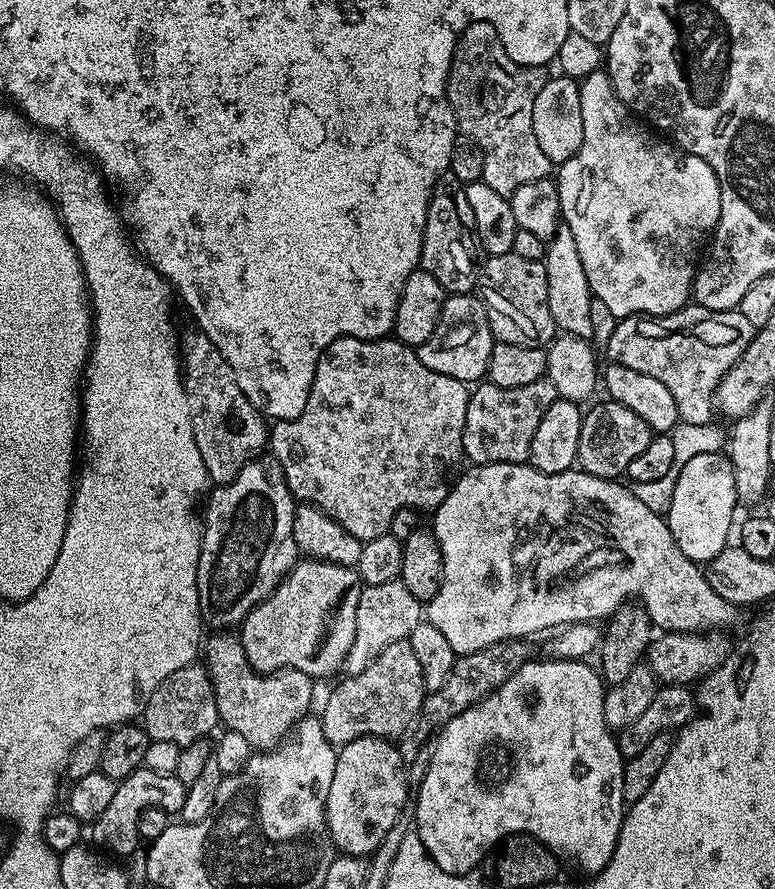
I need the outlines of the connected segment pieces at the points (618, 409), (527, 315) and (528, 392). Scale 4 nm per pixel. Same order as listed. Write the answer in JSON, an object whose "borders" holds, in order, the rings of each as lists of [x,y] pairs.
{"borders":[[[[605,399],[603,403],[593,403],[593,408],[583,413],[576,464],[598,478],[615,480],[623,477],[630,462],[634,462],[634,458],[638,458],[638,454],[642,454],[642,450],[650,446],[654,433],[650,426],[646,426],[646,422],[642,422],[642,418],[638,418],[638,414],[634,414],[634,410],[626,410],[626,406],[609,399]]],[[[512,251],[488,256],[478,277],[478,295],[493,321],[505,320],[510,327],[503,339],[509,344],[547,346],[556,339],[558,329],[550,314],[550,290],[546,286],[546,266],[543,260],[521,258]]],[[[547,378],[530,382],[526,386],[498,386],[480,382],[471,389],[466,406],[466,426],[462,430],[464,456],[472,459],[473,465],[510,462],[522,464],[530,454],[530,442],[538,430],[538,422],[546,410],[557,400],[554,382]]]]}

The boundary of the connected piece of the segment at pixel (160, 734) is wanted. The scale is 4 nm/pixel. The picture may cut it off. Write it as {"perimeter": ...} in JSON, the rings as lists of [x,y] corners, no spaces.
{"perimeter":[[[193,662],[168,675],[154,690],[142,710],[142,727],[149,739],[172,741],[184,747],[192,741],[205,739],[220,724],[213,684],[205,665]]]}

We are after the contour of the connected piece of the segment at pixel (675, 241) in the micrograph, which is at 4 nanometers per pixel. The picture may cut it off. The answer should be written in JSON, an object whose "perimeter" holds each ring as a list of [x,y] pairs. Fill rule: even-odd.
{"perimeter":[[[597,70],[590,73],[579,81],[579,86],[580,97],[582,98],[582,146],[578,150],[578,154],[574,154],[574,158],[570,158],[565,164],[559,165],[554,179],[558,190],[558,198],[560,199],[560,215],[563,223],[570,230],[570,234],[574,234],[574,242],[578,245],[578,254],[582,258],[582,270],[586,270],[586,282],[590,286],[593,297],[606,302],[607,308],[617,318],[626,316],[641,316],[644,318],[669,316],[679,312],[681,308],[689,303],[692,295],[692,280],[696,277],[702,249],[712,233],[716,231],[716,223],[722,210],[722,194],[720,193],[718,178],[714,174],[714,170],[710,170],[710,166],[706,166],[706,162],[702,162],[702,158],[684,151],[675,143],[661,138],[655,131],[645,127],[634,115],[632,109],[626,107],[618,98],[618,94],[612,89],[607,71]]]}

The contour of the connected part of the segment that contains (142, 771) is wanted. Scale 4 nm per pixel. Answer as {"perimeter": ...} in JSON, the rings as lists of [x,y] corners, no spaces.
{"perimeter":[[[143,766],[135,768],[125,780],[117,783],[114,798],[108,803],[106,810],[102,810],[98,819],[91,821],[93,840],[91,843],[97,849],[116,858],[130,855],[135,850],[136,844],[141,843],[138,834],[138,818],[142,814],[142,810],[161,808],[169,814],[179,814],[182,810],[182,802],[186,802],[187,793],[187,787],[182,782],[178,782],[178,778],[174,774],[167,776]]]}

